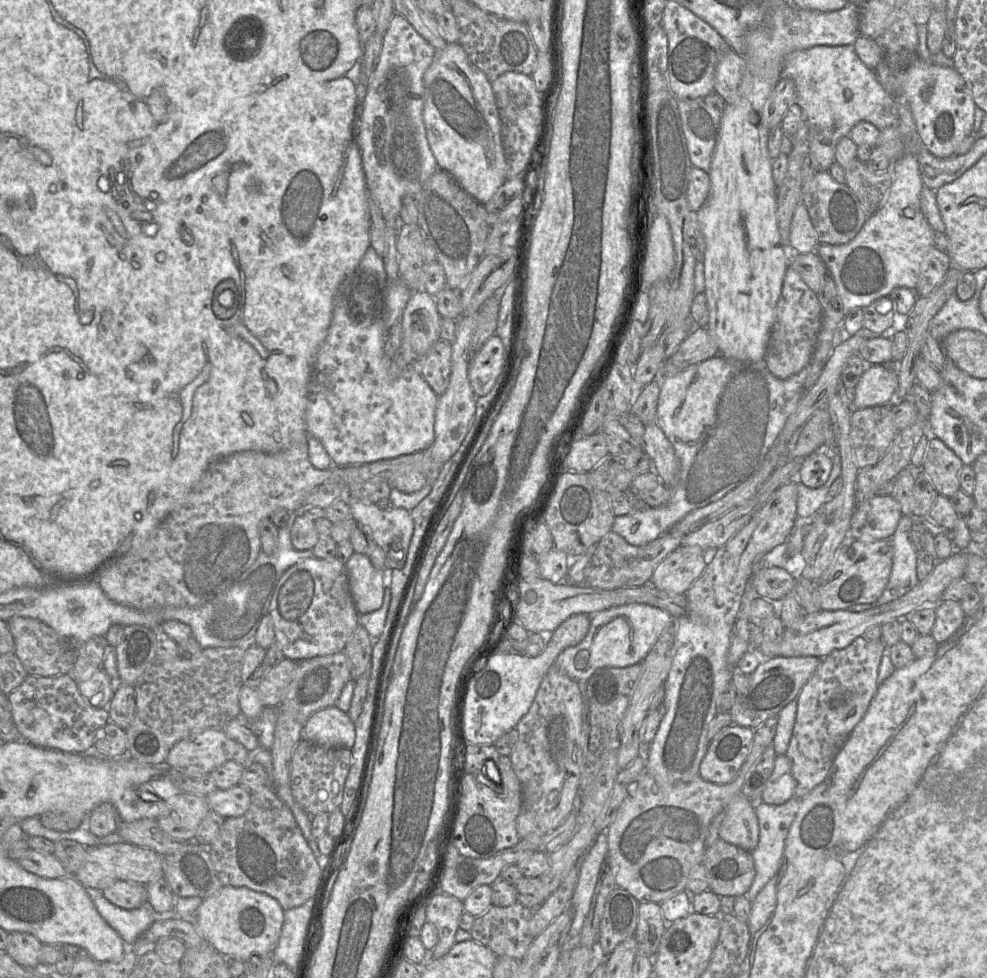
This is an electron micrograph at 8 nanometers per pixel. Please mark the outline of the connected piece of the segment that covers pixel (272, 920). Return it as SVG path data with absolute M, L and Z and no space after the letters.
M222 886L204 898L195 913L195 927L226 958L246 961L254 955L271 954L275 949L284 921L284 910L271 896L247 887Z

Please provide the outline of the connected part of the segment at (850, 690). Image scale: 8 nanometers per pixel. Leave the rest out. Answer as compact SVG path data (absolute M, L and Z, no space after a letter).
M858 637L849 646L834 650L821 660L820 665L799 692L796 702L796 718L786 756L791 760L792 775L796 782L794 797L807 796L827 776L836 756L858 723L866 715L877 691L879 667L887 647L881 639L870 641Z

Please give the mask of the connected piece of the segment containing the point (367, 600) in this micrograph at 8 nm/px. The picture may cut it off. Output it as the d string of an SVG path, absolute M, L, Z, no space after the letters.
M354 552L346 563L350 593L357 612L365 615L378 610L384 597L384 572L376 569L369 557Z

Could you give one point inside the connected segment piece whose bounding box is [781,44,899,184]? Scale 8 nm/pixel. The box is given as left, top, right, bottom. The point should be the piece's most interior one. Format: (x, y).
(821, 74)

